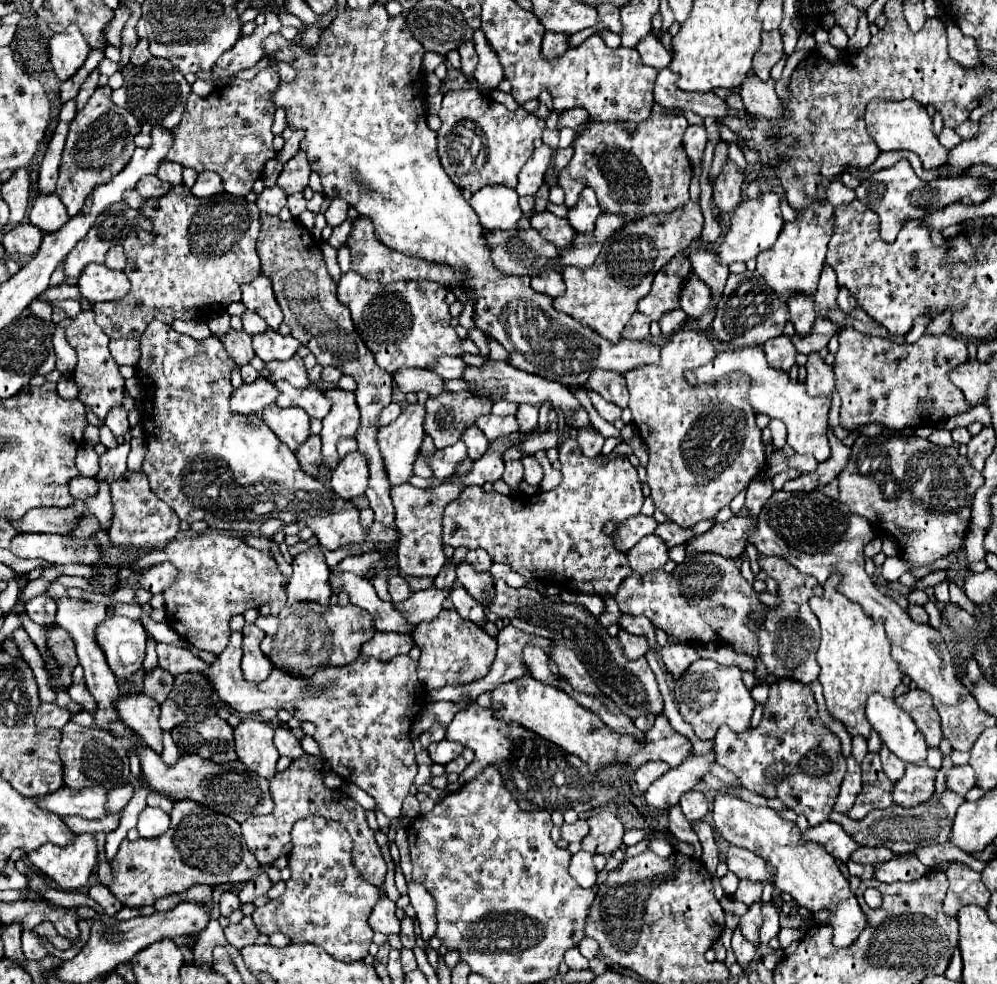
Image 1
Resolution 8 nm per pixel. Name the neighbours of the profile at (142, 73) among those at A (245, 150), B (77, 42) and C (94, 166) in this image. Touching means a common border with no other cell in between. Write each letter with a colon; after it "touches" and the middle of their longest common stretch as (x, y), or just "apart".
A: touches (183, 110)
B: apart
C: touches (124, 108)

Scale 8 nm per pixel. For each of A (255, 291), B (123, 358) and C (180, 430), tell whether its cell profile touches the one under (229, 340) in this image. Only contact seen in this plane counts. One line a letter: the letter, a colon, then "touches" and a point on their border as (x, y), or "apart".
A: apart
B: apart
C: touches (228, 352)

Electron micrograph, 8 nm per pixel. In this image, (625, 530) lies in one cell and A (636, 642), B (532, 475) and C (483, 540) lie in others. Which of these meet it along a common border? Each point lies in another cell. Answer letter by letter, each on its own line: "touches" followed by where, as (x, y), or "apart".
A: apart
B: apart
C: touches (615, 548)

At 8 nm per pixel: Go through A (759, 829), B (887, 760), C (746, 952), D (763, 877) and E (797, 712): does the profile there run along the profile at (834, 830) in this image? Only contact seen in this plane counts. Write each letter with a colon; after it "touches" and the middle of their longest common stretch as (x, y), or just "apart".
A: touches (820, 846)
B: apart
C: apart
D: apart
E: touches (819, 822)

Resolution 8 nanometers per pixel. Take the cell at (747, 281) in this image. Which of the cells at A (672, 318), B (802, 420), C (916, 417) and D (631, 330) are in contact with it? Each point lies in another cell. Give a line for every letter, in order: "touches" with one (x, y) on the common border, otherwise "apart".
A: apart
B: touches (749, 346)
C: apart
D: apart

